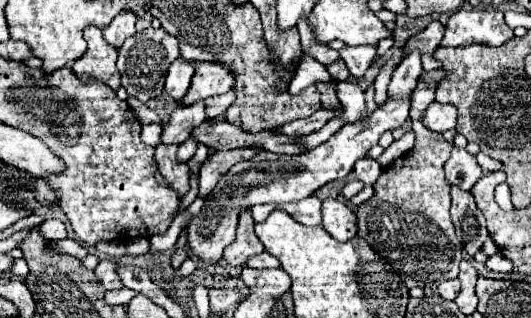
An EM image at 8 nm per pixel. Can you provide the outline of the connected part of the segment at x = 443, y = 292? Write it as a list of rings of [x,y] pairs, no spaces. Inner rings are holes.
[[[450,279],[450,281],[444,281],[438,285],[440,289],[440,297],[442,299],[448,299],[448,301],[454,301],[456,295],[460,293],[460,281],[458,279]]]

